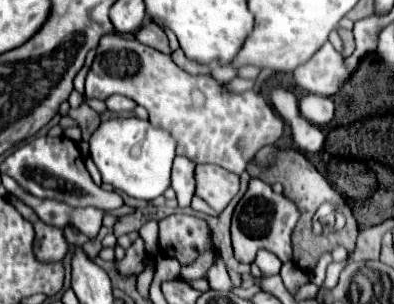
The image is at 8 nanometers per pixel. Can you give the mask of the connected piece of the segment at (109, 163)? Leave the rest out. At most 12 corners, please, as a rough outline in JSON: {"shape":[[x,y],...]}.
{"shape":[[139,117],[89,139],[103,177],[137,199],[171,185],[175,139]]}

